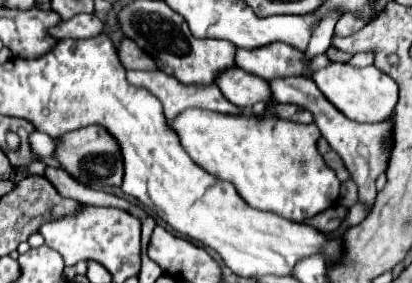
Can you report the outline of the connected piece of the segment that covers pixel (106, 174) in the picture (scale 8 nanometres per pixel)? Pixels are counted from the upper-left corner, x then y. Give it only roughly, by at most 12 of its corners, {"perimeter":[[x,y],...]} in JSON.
{"perimeter":[[101,125],[65,133],[55,157],[83,185],[123,181],[121,147]]}

